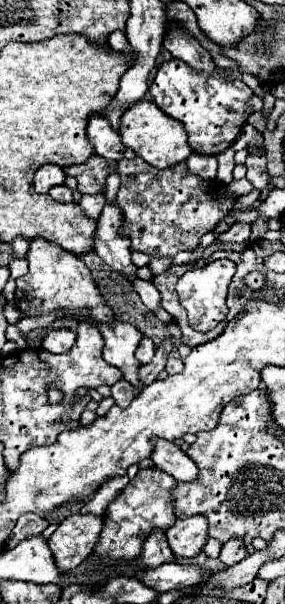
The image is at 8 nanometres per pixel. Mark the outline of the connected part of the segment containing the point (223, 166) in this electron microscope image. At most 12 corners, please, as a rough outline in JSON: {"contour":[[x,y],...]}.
{"contour":[[234,150],[218,154],[218,180],[232,182]]}

